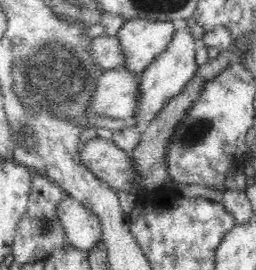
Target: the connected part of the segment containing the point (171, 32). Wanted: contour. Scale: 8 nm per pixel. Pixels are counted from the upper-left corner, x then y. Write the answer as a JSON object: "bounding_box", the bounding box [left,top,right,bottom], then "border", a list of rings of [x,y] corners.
{"bounding_box":[117,17,176,75],"border":[[[144,17],[125,21],[117,33],[124,52],[123,67],[140,75],[166,49],[176,33],[171,21],[148,21]]]}

